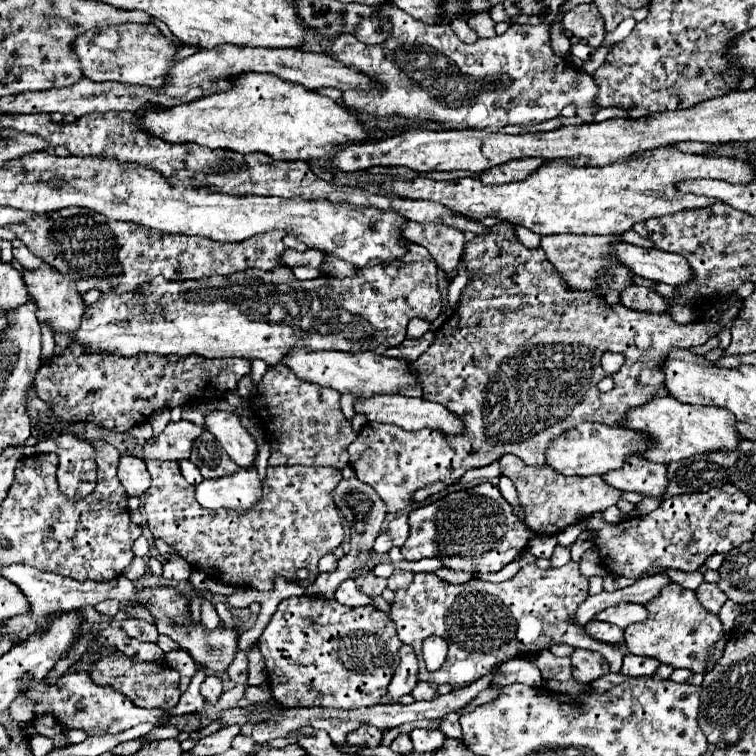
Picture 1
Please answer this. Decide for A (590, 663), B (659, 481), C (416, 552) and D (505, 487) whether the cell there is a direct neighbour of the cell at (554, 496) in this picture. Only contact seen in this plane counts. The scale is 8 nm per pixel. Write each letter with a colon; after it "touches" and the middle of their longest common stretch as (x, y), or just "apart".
A: apart
B: touches (622, 489)
C: touches (527, 527)
D: touches (516, 493)

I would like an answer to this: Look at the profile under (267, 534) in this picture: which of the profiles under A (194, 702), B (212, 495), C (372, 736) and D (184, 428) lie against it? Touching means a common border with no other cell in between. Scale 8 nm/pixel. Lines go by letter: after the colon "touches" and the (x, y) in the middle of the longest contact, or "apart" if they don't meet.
A: apart
B: touches (228, 508)
C: apart
D: touches (162, 460)

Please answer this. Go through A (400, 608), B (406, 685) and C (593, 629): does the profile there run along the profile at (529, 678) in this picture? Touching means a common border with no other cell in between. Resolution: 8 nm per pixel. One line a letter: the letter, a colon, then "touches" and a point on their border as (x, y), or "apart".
A: touches (508, 659)
B: apart
C: apart

